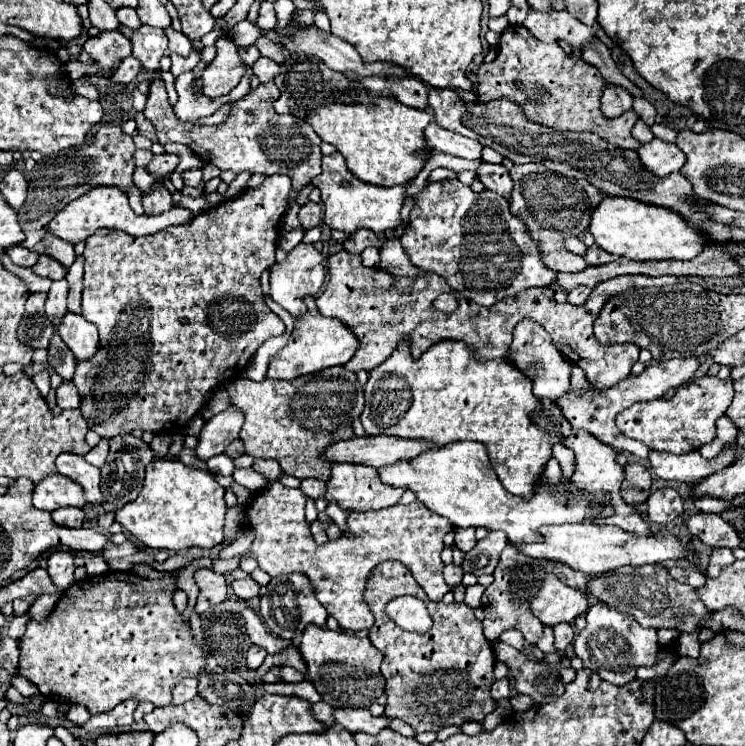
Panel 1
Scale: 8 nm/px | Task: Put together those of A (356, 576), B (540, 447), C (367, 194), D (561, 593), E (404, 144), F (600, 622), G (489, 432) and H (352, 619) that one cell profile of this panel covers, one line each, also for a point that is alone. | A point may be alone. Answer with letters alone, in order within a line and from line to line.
A H
B G
C
D
E
F

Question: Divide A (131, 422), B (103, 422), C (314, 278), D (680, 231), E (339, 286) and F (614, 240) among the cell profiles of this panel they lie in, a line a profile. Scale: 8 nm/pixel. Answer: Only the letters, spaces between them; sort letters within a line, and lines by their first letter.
A B
C
D F
E

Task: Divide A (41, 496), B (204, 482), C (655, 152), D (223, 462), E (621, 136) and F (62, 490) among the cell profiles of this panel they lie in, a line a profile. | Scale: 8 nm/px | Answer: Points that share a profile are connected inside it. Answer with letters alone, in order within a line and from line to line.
A F
B
C
D
E

